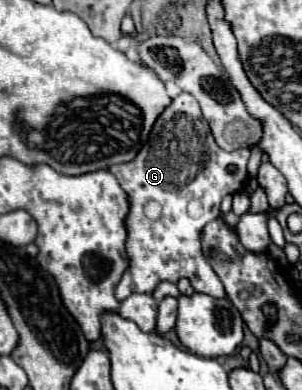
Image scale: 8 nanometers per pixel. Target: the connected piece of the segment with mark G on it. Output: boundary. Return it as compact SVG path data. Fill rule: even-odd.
M180 93L158 115L146 145L138 151L138 157L110 167L130 199L130 215L126 221L126 251L130 257L130 269L116 287L116 297L120 301L124 301L130 293L152 295L158 283L178 283L180 277L188 277L192 287L200 293L226 297L218 275L212 271L202 253L200 231L208 221L214 221L220 215L222 197L238 193L246 185L248 159L250 149L236 149L232 153L218 149L198 101L190 97L190 93ZM228 165L236 165L234 175L226 171ZM150 201L160 205L160 215L156 219L146 215L144 207Z

